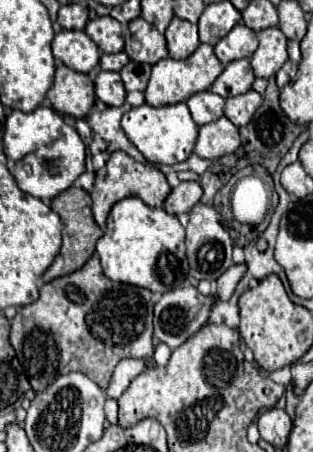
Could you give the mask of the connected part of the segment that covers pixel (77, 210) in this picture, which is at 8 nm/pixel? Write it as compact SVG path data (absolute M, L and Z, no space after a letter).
M71 187L67 191L63 191L61 195L57 195L53 199L53 205L51 209L61 217L63 221L63 245L61 245L61 251L59 251L59 257L63 259L63 269L47 269L45 275L43 275L43 281L49 283L57 277L63 277L63 275L69 275L73 271L77 271L79 267L83 267L87 263L87 259L95 253L95 243L99 241L99 237L103 237L103 229L95 223L93 215L91 215L91 197L87 191L83 189L77 189L77 187Z

